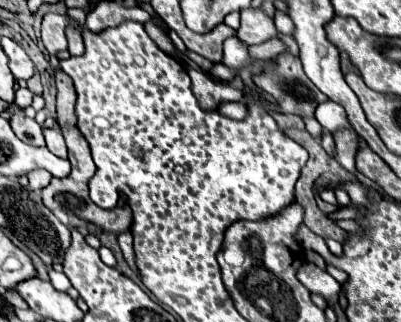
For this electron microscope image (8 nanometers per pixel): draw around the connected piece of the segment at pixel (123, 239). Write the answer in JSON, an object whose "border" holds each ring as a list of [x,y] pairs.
{"border":[[[126,230],[126,232],[118,234],[118,244],[120,244],[120,248],[122,248],[122,254],[124,254],[124,258],[126,258],[128,266],[132,266],[132,270],[134,270],[134,272],[138,272],[138,270],[136,270],[136,266],[134,266],[134,254],[132,254],[132,234],[130,234],[130,230]]]}

